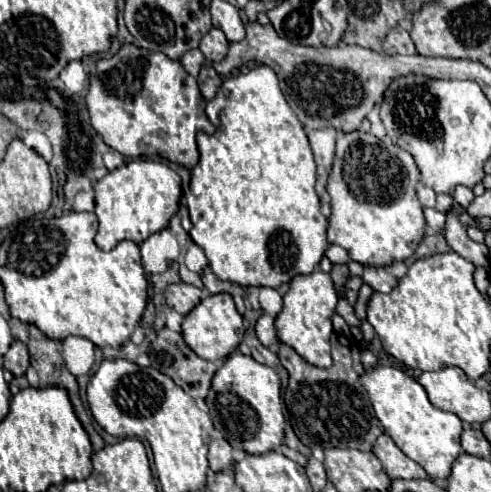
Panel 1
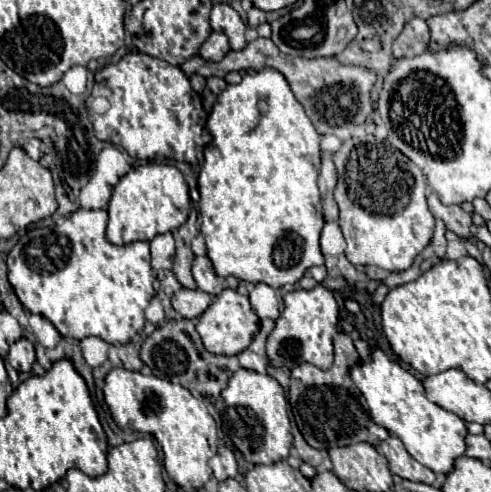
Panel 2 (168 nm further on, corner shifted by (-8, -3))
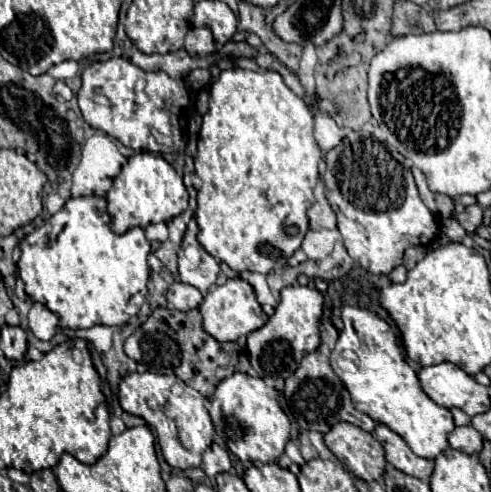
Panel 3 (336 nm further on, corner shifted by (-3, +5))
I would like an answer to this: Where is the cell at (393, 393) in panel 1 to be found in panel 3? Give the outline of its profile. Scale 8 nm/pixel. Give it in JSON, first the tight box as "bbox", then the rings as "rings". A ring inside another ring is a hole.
{"bbox":[331,306,455,460],"rings":[[[343,306],[341,320],[345,328],[331,352],[331,368],[347,386],[355,408],[399,432],[417,456],[433,460],[449,446],[447,438],[455,428],[451,410],[435,404],[423,392],[415,370],[405,362],[397,338],[385,320],[355,306]]]}

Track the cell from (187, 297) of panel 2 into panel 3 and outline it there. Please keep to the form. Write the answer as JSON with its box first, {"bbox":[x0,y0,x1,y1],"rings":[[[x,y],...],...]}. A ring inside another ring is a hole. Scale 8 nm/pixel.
{"bbox":[167,282,203,312],"rings":[[[173,282],[167,290],[167,300],[169,304],[175,306],[175,310],[181,310],[181,312],[187,312],[187,310],[193,310],[201,304],[203,300],[203,294],[189,286],[189,284],[183,284],[183,282]]]}

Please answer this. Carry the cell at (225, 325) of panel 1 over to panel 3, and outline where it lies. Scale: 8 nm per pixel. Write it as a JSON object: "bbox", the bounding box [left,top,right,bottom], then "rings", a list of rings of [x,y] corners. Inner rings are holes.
{"bbox":[199,278,267,342],"rings":[[[231,278],[225,284],[211,288],[203,298],[199,312],[203,316],[203,330],[219,342],[237,342],[267,322],[267,316],[261,310],[251,284],[241,278]]]}

